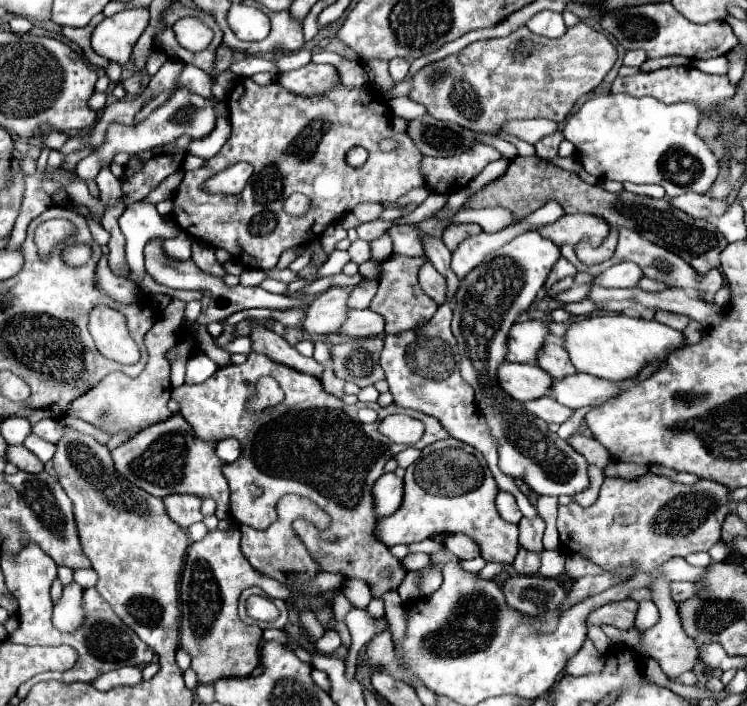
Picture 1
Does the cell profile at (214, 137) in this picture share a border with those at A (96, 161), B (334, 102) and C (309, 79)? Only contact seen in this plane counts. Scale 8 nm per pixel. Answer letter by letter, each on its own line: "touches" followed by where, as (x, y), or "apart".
A: touches (208, 133)
B: touches (226, 139)
C: apart

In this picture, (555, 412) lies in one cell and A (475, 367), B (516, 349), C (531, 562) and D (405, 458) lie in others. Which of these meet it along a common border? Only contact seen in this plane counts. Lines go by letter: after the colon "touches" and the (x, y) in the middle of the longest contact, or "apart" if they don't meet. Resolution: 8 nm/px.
A: touches (533, 414)
B: apart
C: apart
D: apart

